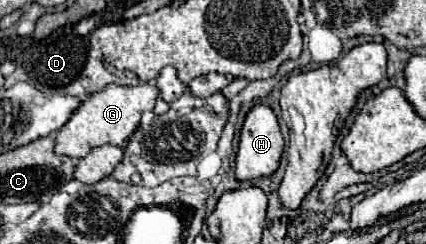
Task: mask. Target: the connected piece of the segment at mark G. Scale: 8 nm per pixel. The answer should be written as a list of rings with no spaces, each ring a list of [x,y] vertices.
[[[152,82],[138,84],[138,86],[116,86],[110,84],[104,90],[88,96],[82,106],[72,114],[72,118],[56,132],[56,152],[60,156],[70,158],[84,158],[92,148],[114,144],[120,146],[132,138],[136,132],[140,118],[144,112],[154,110],[158,100],[158,88]]]

